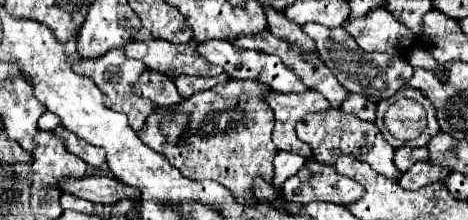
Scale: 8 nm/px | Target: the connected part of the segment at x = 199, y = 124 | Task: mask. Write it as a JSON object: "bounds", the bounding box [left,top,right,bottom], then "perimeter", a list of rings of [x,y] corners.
{"bounds":[139,80,277,204],"perimeter":[[[227,80],[211,90],[197,92],[175,106],[179,112],[191,116],[189,132],[179,144],[171,146],[165,136],[161,136],[157,114],[147,116],[139,138],[155,152],[165,154],[169,164],[179,168],[185,178],[197,182],[215,180],[223,184],[239,204],[255,204],[257,198],[251,192],[253,178],[265,176],[265,180],[271,180],[273,156],[277,154],[277,148],[271,142],[273,110],[263,100],[265,92],[269,92],[269,86],[263,86],[257,80]]]}

